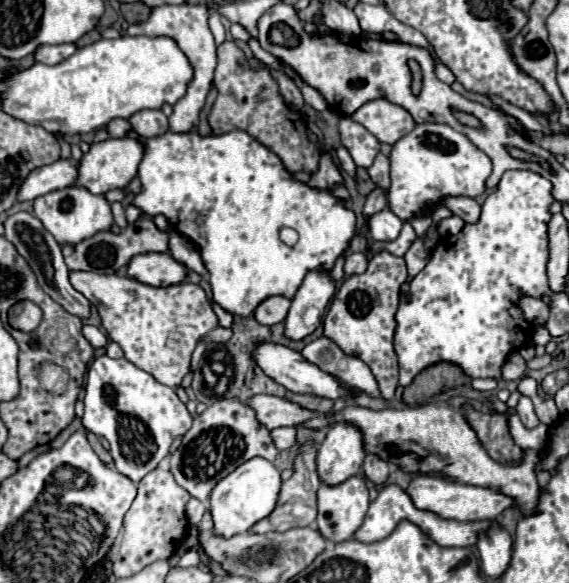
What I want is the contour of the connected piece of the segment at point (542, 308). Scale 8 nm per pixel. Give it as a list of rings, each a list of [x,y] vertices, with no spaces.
[[[521,296],[517,304],[519,304],[525,320],[531,322],[533,326],[535,326],[535,322],[545,322],[547,316],[549,316],[549,306],[543,300],[539,300],[539,298]]]

